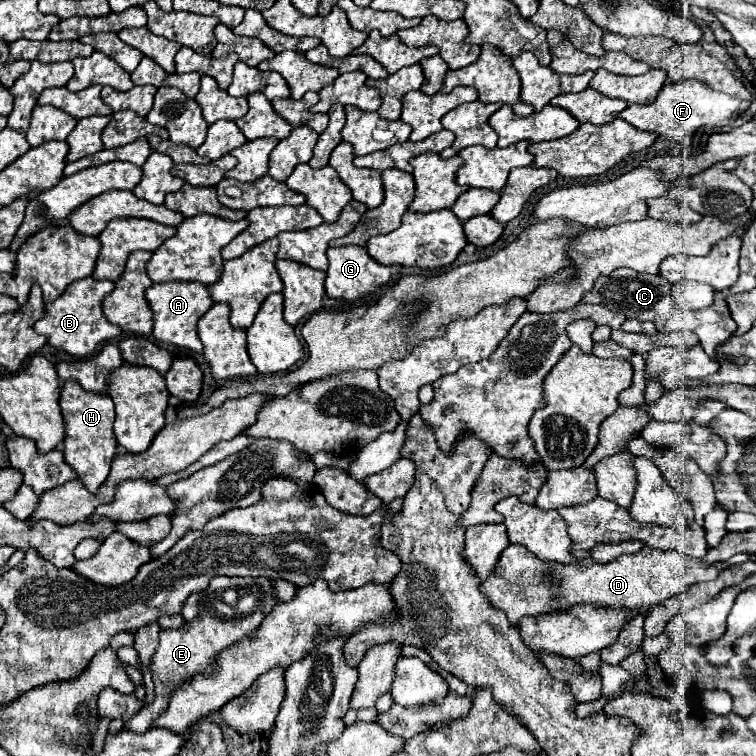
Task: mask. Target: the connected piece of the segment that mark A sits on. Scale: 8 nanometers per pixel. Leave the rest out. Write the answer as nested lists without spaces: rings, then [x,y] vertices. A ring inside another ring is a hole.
[[[166,282],[166,284],[152,284],[146,290],[146,300],[150,310],[154,312],[154,338],[164,344],[174,344],[188,348],[192,352],[202,352],[202,342],[198,340],[198,320],[208,312],[214,304],[208,292],[208,286],[200,282]]]

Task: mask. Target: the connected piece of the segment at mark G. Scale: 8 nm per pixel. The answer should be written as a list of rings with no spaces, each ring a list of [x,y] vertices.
[[[340,246],[340,248],[328,248],[328,276],[326,276],[326,294],[330,298],[344,298],[348,302],[362,302],[376,294],[380,288],[384,288],[402,268],[400,266],[382,266],[376,264],[366,248],[362,246]]]

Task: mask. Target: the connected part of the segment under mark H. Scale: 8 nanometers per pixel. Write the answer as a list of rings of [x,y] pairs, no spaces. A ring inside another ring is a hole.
[[[66,380],[60,390],[60,408],[64,416],[64,460],[90,492],[96,492],[110,472],[110,464],[116,454],[116,438],[112,432],[114,424],[114,402],[106,394],[94,394],[84,390],[76,380]]]

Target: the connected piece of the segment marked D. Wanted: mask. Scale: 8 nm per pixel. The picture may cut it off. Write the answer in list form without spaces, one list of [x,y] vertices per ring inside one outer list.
[[[510,544],[502,552],[488,580],[482,584],[482,594],[494,608],[506,612],[512,626],[518,626],[522,616],[550,614],[556,610],[568,610],[576,604],[596,604],[620,610],[650,608],[686,592],[696,582],[714,580],[724,568],[728,568],[724,562],[704,564],[698,558],[690,558],[674,550],[658,550],[652,546],[644,546],[636,554],[624,554],[606,564],[598,564],[592,558],[558,564],[536,558],[520,544]]]

